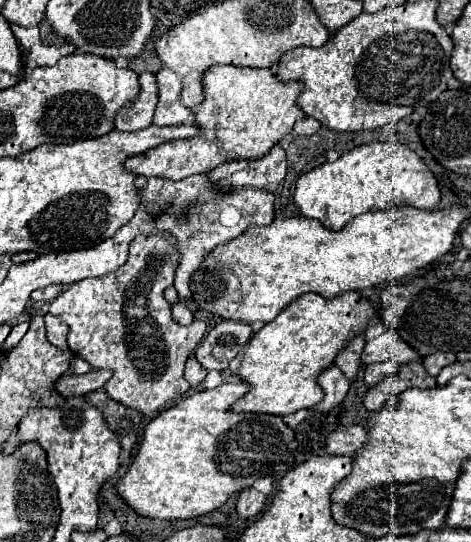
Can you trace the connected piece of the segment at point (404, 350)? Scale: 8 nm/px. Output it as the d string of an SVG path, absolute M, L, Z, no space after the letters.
M387 330L381 336L367 340L365 348L361 352L363 364L385 362L385 360L393 360L397 366L403 366L413 360L421 360L421 356L409 344L405 344L395 332Z

